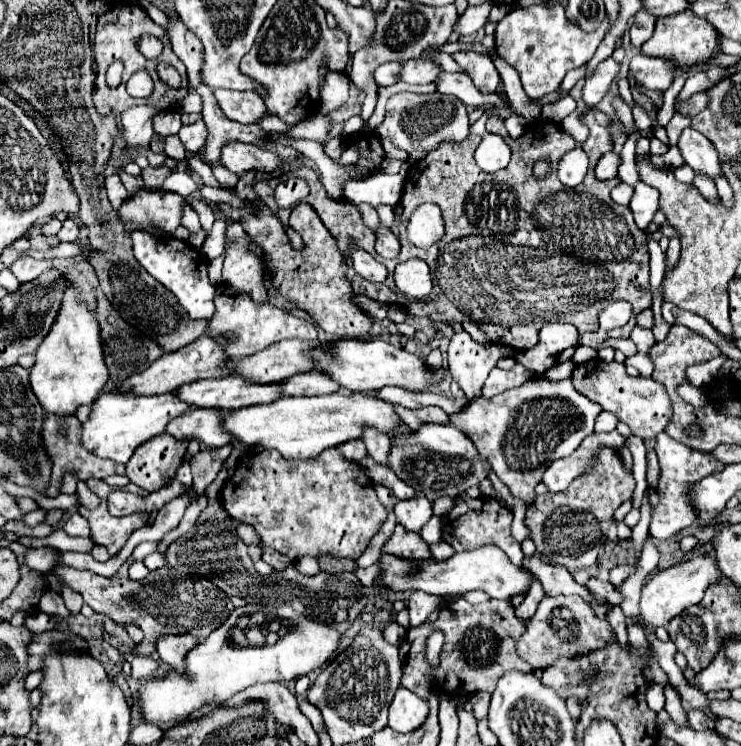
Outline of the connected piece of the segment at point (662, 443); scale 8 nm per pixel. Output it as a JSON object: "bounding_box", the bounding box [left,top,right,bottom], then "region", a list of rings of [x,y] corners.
{"bounding_box":[650,432,724,540],"region":[[[666,432],[656,436],[658,444],[656,444],[656,454],[660,460],[660,482],[658,482],[658,496],[660,496],[660,504],[658,508],[654,508],[654,516],[650,522],[650,536],[666,540],[672,538],[678,530],[692,526],[698,518],[698,510],[692,504],[690,498],[690,486],[694,482],[698,482],[700,478],[706,478],[708,474],[716,474],[724,468],[724,462],[716,462],[716,458],[712,458],[712,454],[708,452],[698,452],[692,450],[690,446],[684,446],[682,442],[676,442],[674,438],[670,438]]]}

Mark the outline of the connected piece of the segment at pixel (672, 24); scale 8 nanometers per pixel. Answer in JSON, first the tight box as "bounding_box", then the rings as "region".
{"bounding_box":[642,10,718,74],"region":[[[684,10],[680,14],[668,16],[668,18],[656,18],[654,34],[642,46],[642,54],[676,60],[680,64],[676,74],[680,74],[682,70],[690,70],[690,68],[702,64],[704,60],[712,58],[718,52],[718,38],[716,36],[718,36],[718,32],[716,32],[716,28],[712,28],[712,24],[708,24],[704,18],[698,18],[696,14],[692,14],[692,10]]]}

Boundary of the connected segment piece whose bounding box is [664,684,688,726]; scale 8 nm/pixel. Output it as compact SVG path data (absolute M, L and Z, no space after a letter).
M666 684L664 686L664 698L666 698L666 712L676 720L678 726L688 726L688 720L686 720L686 710L682 706L682 700L680 700L680 694L670 686Z

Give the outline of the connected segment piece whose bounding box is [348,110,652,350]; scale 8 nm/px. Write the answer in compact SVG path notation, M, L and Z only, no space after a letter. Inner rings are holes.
M592 110L584 116L586 126L590 128L590 138L584 144L584 152L590 156L588 174L582 180L580 186L568 188L564 186L556 176L556 162L568 152L574 150L576 140L568 136L564 130L556 128L554 122L536 120L536 128L530 124L522 138L514 140L508 136L504 128L504 120L498 116L488 118L488 132L500 134L504 142L512 148L512 160L508 168L488 174L478 168L474 160L474 150L480 144L478 134L470 134L462 144L442 144L438 150L430 152L424 160L416 162L410 168L408 182L404 186L402 196L402 222L400 222L400 244L402 252L398 260L378 260L388 268L388 278L380 284L368 282L354 274L354 270L348 270L348 280L354 286L356 294L364 294L376 302L384 304L398 304L406 312L414 316L426 316L430 320L442 320L442 322L464 322L474 320L484 330L490 332L490 338L494 344L506 344L514 350L528 350L538 342L538 330L544 322L550 322L554 316L558 322L574 324L580 332L596 332L598 330L598 314L602 308L606 308L612 300L626 300L634 308L634 316L652 306L652 292L650 292L650 276L648 276L648 246L646 246L646 234L636 226L632 212L628 206L620 206L610 198L610 190L620 184L618 178L600 182L594 176L594 166L598 158L612 150L610 140L610 118L598 110ZM536 158L550 158L552 172L544 180L536 180L532 174L532 164ZM432 202L438 204L444 218L444 236L438 240L438 244L432 244L428 250L420 250L406 238L406 226L412 216L412 212L418 208L418 204ZM418 256L424 260L432 270L434 288L430 296L422 300L408 300L398 288L392 288L392 276L398 262L404 262L408 258Z

